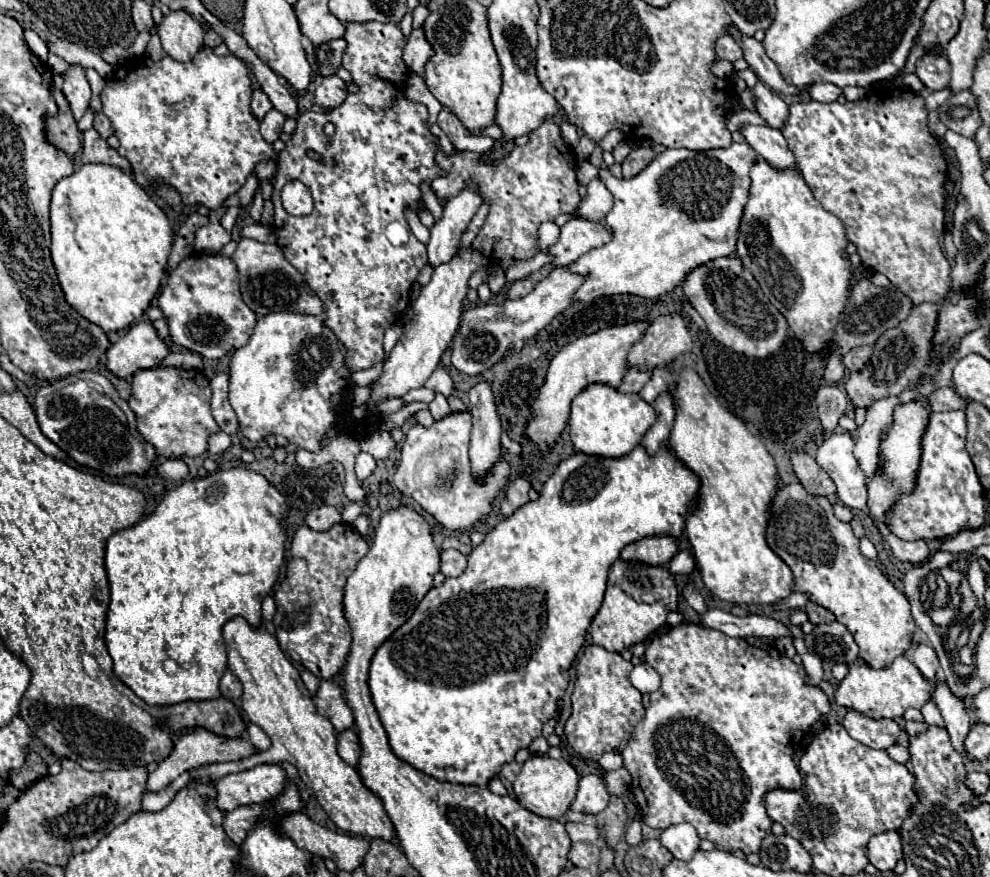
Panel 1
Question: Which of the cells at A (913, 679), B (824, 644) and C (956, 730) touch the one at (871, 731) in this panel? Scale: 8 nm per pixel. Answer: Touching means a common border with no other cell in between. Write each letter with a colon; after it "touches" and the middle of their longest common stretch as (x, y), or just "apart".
A: touches (869, 715)
B: apart
C: apart

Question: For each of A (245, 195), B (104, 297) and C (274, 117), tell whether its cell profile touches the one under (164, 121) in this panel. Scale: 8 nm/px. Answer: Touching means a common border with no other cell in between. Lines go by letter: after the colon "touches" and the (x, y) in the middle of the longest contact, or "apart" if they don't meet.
A: touches (238, 189)
B: touches (140, 184)
C: touches (262, 136)

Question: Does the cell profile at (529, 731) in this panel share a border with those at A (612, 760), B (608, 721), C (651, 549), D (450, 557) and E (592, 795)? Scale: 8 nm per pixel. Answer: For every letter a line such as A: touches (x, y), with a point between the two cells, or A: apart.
A: apart
B: touches (579, 653)
C: touches (644, 538)
D: touches (463, 571)
E: apart

